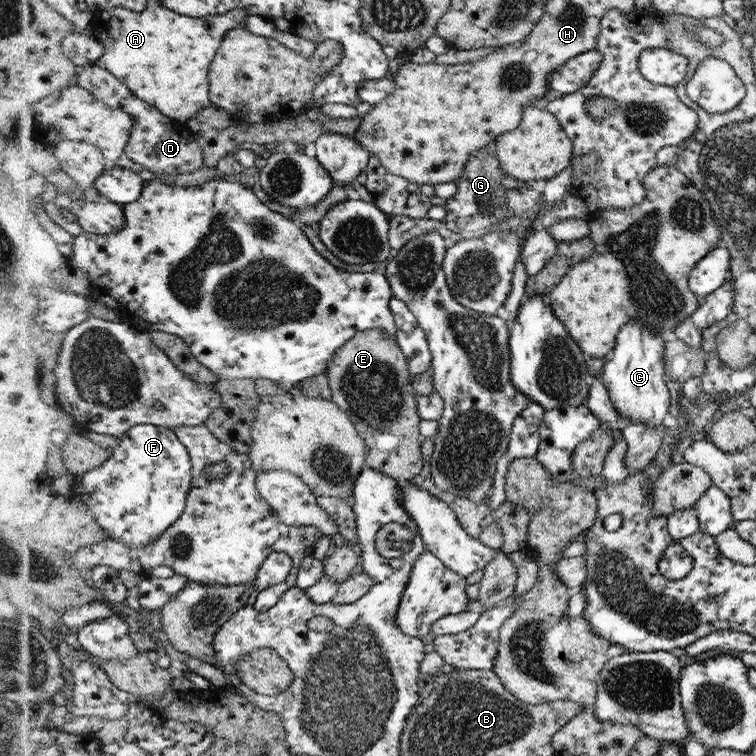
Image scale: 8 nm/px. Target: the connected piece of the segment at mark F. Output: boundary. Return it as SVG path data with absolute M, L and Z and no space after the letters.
M138 425L121 439L122 445L112 451L112 457L106 464L77 477L73 496L80 497L95 512L101 529L107 530L107 540L118 539L143 547L161 537L186 512L189 494L195 484L193 458L175 430L165 426Z

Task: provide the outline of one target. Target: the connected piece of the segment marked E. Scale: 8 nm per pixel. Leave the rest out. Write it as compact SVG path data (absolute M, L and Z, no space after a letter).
M364 330L335 350L325 376L332 390L332 400L340 402L351 418L356 418L356 430L367 443L369 468L380 471L403 483L423 472L423 438L419 434L421 421L418 402L412 390L406 355L395 338L378 330Z

